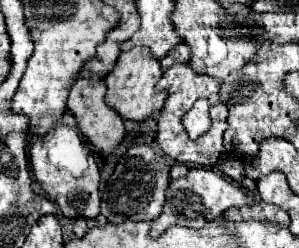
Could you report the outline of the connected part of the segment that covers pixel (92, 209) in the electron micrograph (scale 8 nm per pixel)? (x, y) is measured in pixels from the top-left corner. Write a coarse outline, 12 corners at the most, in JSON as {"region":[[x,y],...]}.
{"region":[[30,147],[34,177],[64,217],[96,219],[100,173],[92,155],[80,177]]}

